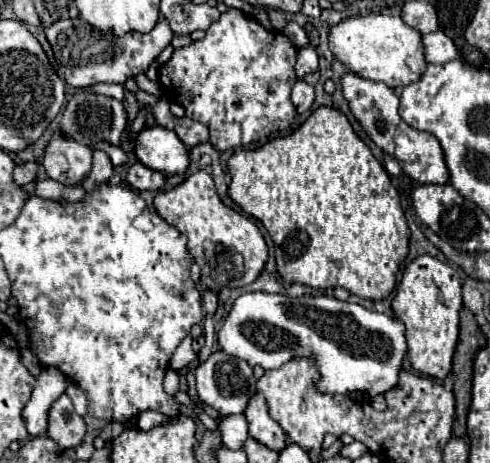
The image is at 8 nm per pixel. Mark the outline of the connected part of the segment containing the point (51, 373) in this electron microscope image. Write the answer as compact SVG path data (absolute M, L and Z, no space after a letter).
M44 367L38 375L36 387L32 391L30 401L26 403L22 417L26 423L26 429L32 437L44 435L48 429L48 411L52 403L64 393L68 387L68 379L54 367Z

